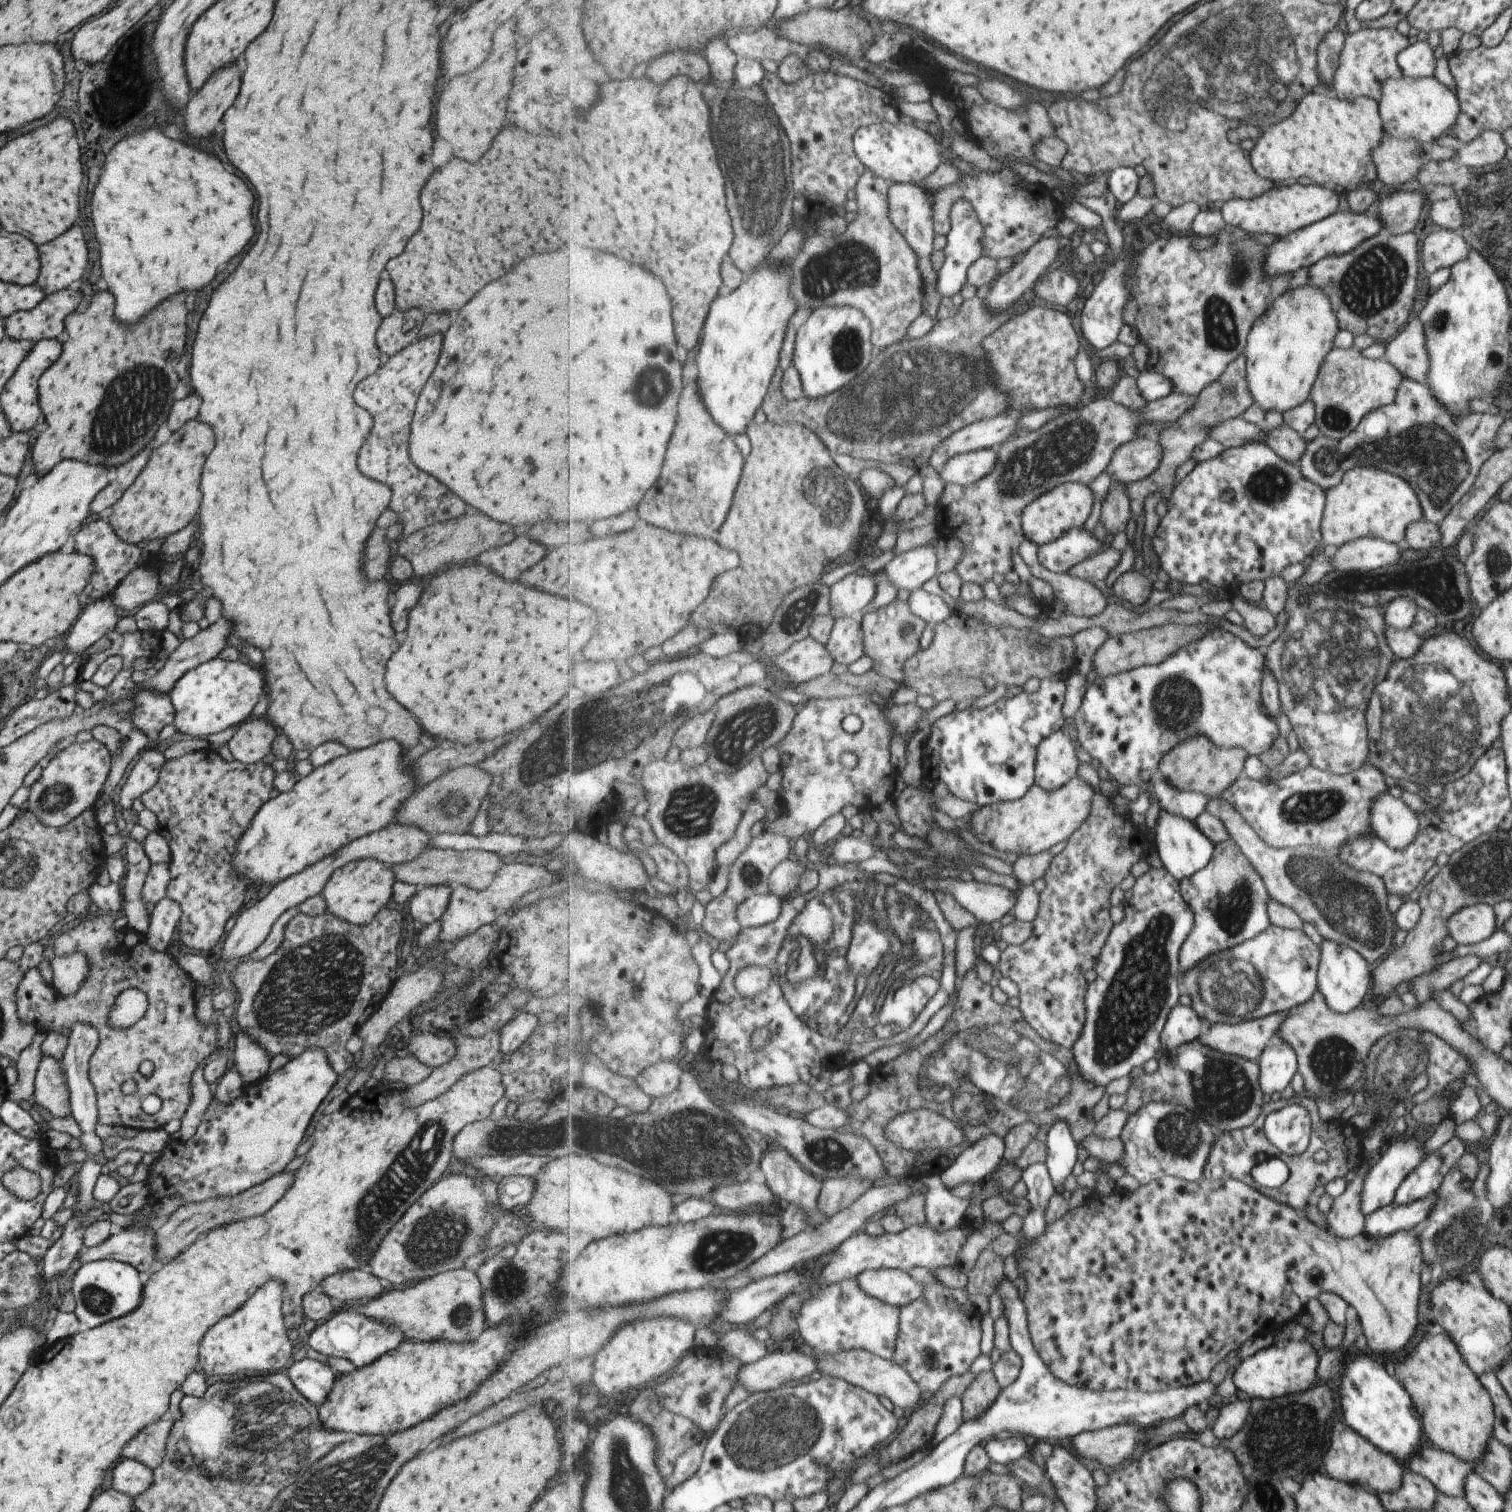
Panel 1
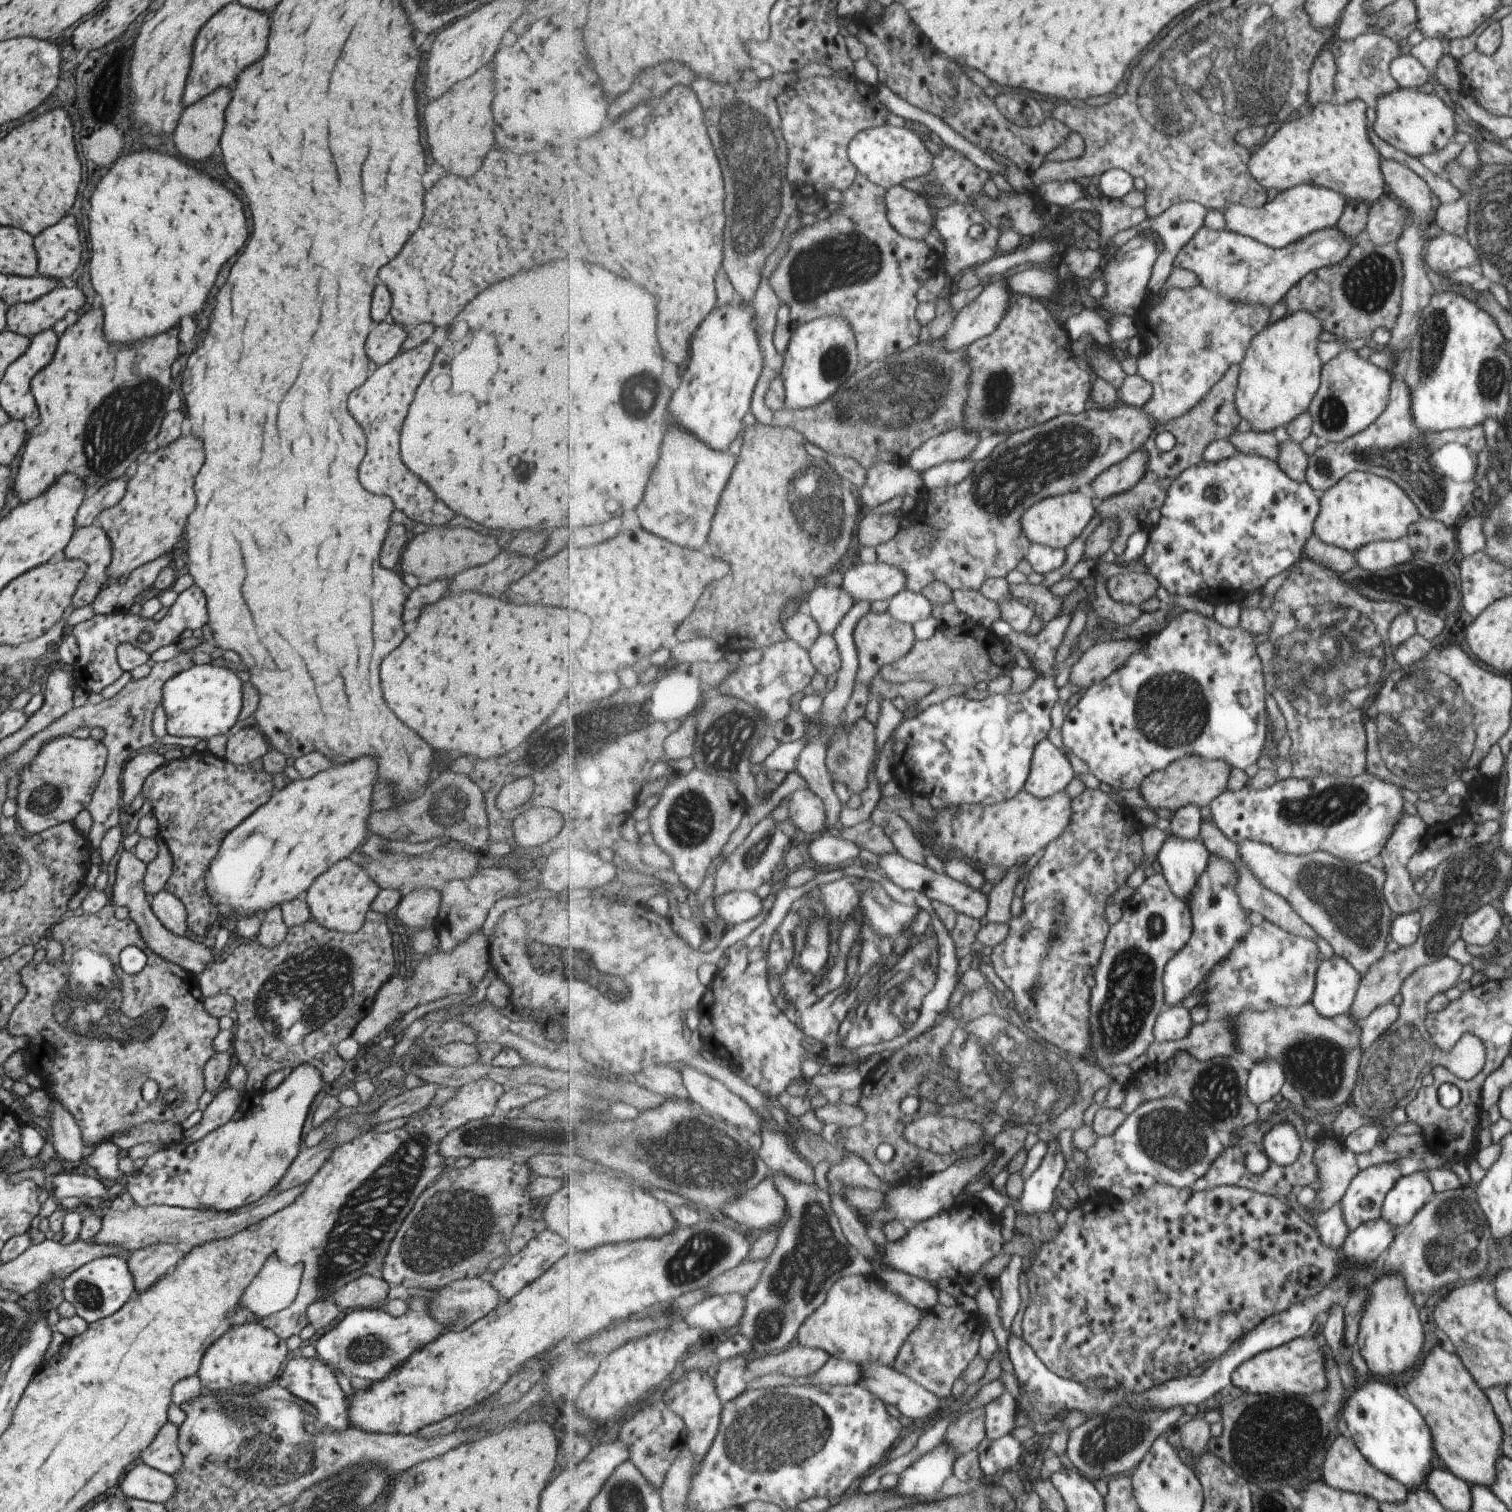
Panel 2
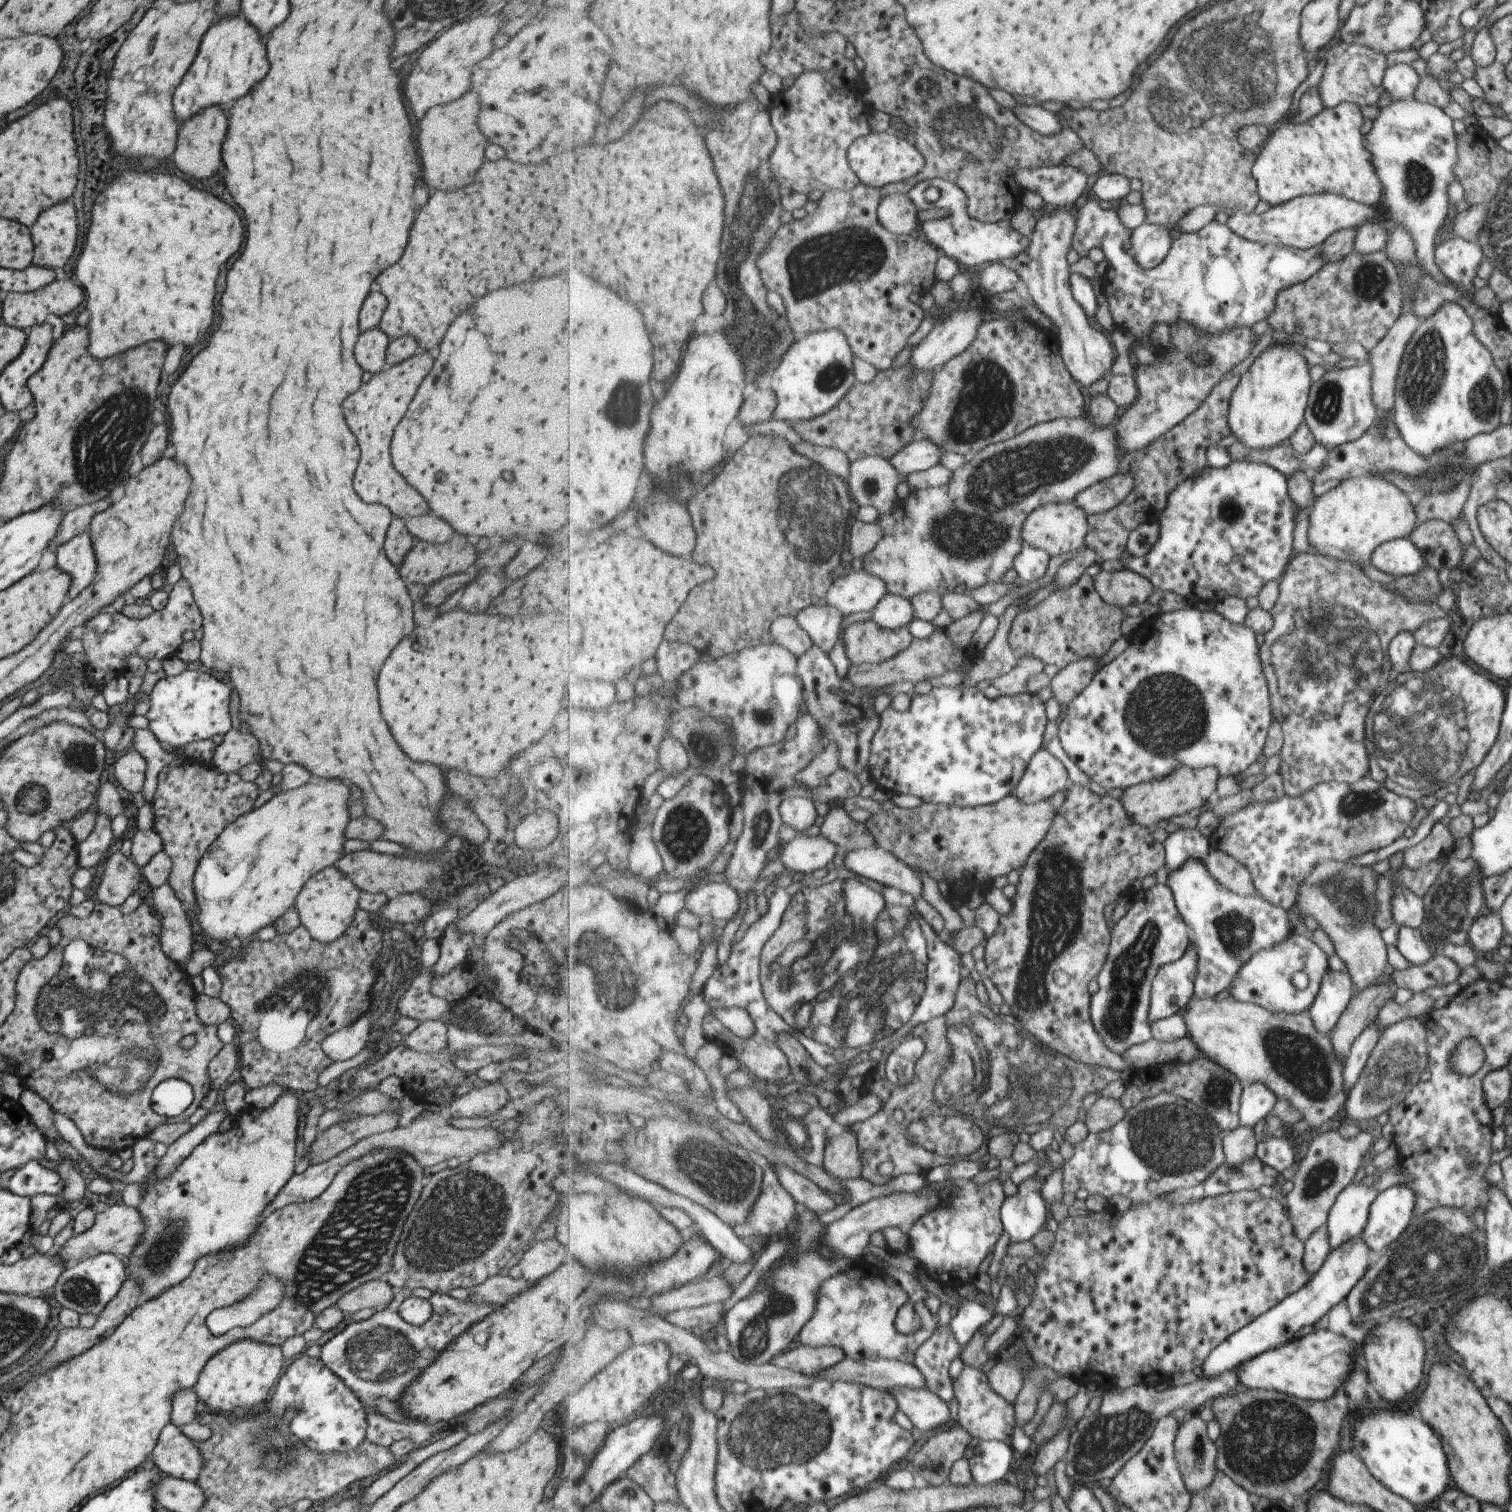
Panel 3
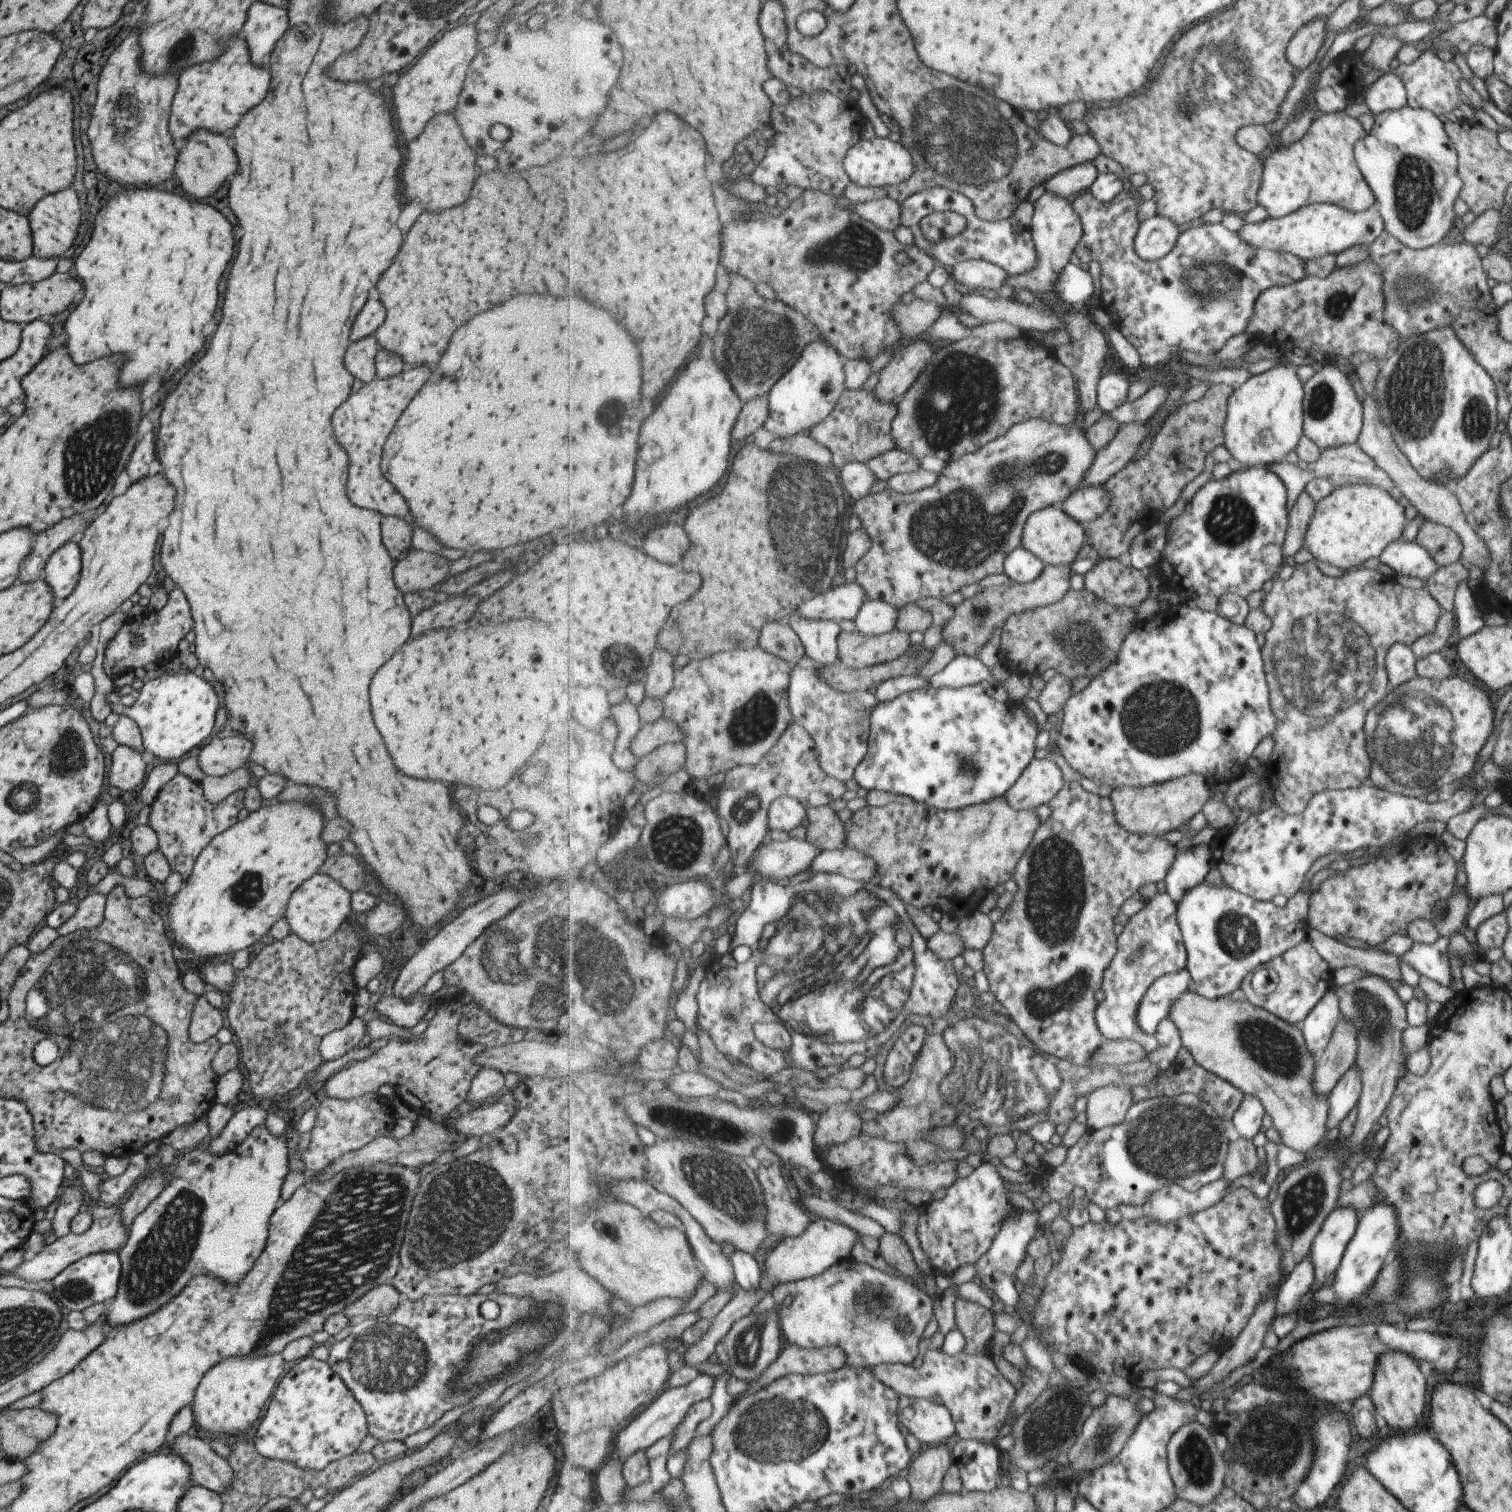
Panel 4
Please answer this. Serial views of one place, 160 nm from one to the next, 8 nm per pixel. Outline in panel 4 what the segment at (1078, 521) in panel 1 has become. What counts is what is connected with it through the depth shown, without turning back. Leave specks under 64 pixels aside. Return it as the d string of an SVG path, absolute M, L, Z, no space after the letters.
M1052 505L1043 508L1028 519L1022 547L1040 557L1046 565L1069 566L1077 561L1081 548L1086 544L1086 532L1087 528L1069 514L1065 514L1061 506Z

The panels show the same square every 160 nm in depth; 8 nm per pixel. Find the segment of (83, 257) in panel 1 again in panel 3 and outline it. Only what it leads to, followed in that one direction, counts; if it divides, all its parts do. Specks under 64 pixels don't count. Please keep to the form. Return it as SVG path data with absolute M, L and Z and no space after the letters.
M61 202L49 210L41 211L29 227L32 248L32 264L48 269L63 268L77 244L77 222L71 202Z

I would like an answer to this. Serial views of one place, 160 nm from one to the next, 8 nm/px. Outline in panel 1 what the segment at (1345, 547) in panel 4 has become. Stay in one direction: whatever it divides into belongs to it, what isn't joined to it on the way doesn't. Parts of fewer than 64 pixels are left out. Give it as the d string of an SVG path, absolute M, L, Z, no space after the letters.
M1355 467L1343 474L1340 484L1329 488L1321 524L1322 545L1341 547L1370 537L1402 544L1409 524L1421 520L1421 508L1412 486L1384 469Z

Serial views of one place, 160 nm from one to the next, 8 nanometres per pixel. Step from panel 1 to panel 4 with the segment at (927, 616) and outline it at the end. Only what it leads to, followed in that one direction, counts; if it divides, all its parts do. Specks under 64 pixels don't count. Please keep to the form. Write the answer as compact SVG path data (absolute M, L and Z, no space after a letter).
M867 600L855 619L855 628L866 635L884 635L896 629L900 609L886 600Z

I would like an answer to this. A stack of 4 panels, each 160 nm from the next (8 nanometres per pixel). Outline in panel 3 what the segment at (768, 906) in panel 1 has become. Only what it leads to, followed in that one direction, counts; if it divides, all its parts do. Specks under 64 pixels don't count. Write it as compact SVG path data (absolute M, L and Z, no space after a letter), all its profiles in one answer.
M717 878L715 882L694 890L686 904L687 910L715 924L727 922L741 913L741 896L729 883Z

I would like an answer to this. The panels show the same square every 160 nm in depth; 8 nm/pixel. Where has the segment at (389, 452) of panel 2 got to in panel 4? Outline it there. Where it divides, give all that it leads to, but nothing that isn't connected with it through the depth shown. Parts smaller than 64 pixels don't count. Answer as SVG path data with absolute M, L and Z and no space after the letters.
M425 366L405 367L399 374L386 379L371 380L363 384L355 394L351 394L337 410L333 412L333 434L335 440L343 446L349 456L349 476L347 476L347 498L359 506L377 510L379 514L389 516L405 516L407 504L403 496L381 476L379 472L379 458L383 442L403 408L411 402L423 382L429 378L429 370Z

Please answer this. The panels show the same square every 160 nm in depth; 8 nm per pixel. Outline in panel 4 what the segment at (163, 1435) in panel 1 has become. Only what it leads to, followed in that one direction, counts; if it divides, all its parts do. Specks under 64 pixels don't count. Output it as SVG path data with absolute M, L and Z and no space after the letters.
M187 1432L176 1436L167 1446L190 1470L193 1484L208 1488L217 1494L233 1487L233 1473L228 1462L218 1456L197 1432Z

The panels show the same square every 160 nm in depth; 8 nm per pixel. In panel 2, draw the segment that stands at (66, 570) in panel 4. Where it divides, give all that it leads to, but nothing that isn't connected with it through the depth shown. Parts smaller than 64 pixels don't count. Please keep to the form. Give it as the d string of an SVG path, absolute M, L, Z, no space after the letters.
M97 523L75 528L63 553L66 559L81 559L86 564L85 574L70 604L74 609L87 606L103 587L111 583L106 573L112 557L109 539Z

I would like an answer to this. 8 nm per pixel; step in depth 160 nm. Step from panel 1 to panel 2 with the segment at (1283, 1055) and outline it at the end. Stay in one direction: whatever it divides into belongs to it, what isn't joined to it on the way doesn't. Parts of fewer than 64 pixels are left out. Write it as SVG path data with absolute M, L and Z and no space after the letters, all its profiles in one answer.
M1265 1059L1255 1063L1248 1070L1246 1087L1248 1099L1259 1106L1277 1094L1285 1081L1282 1066L1276 1060Z

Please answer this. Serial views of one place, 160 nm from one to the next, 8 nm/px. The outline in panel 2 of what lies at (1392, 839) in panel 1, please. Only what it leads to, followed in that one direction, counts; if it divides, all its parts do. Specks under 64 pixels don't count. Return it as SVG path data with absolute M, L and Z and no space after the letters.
M1405 813L1380 852L1381 862L1385 868L1383 895L1395 916L1418 910L1420 895L1413 891L1413 882L1408 875L1407 864L1412 854L1421 846L1427 834L1427 828L1428 826L1423 823L1419 815Z

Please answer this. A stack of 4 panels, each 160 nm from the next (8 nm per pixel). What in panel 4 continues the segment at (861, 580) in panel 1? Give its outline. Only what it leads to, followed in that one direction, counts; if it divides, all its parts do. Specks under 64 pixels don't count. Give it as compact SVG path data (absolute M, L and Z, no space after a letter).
M793 611L788 619L793 630L801 637L806 654L826 667L839 660L838 636L842 633L841 626L831 619L810 619L799 611Z

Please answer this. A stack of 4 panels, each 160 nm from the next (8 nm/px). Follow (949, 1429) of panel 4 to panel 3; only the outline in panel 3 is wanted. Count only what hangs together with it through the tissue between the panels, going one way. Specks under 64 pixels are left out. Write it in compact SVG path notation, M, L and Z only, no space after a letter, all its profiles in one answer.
M927 1387L894 1388L891 1394L897 1399L899 1410L921 1433L945 1426L951 1418L951 1410L947 1406L947 1401Z

